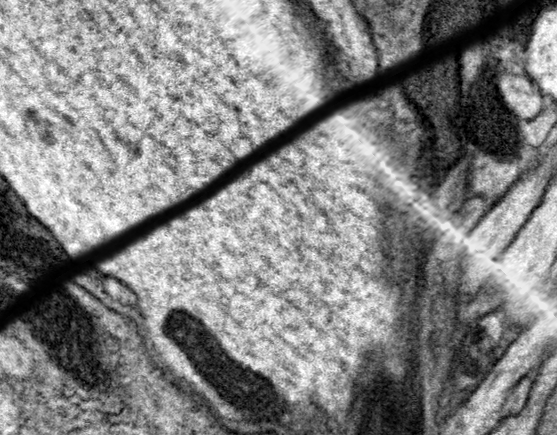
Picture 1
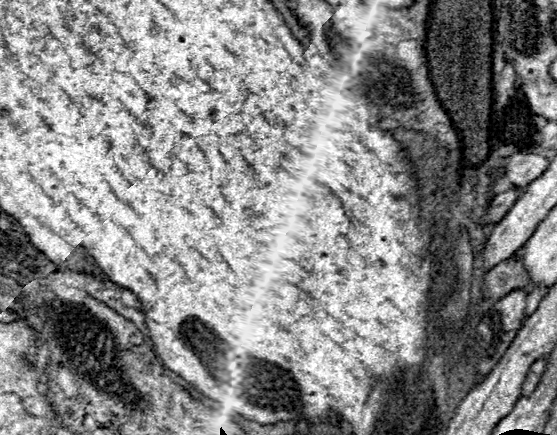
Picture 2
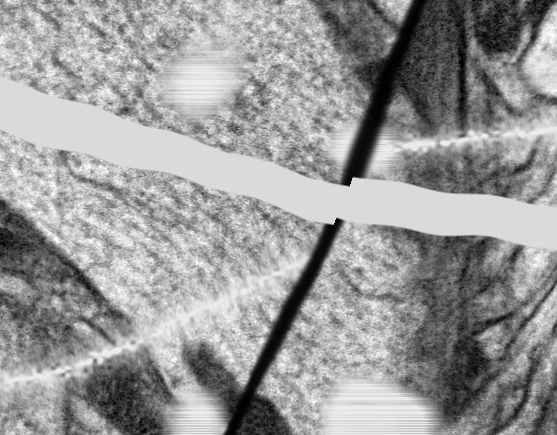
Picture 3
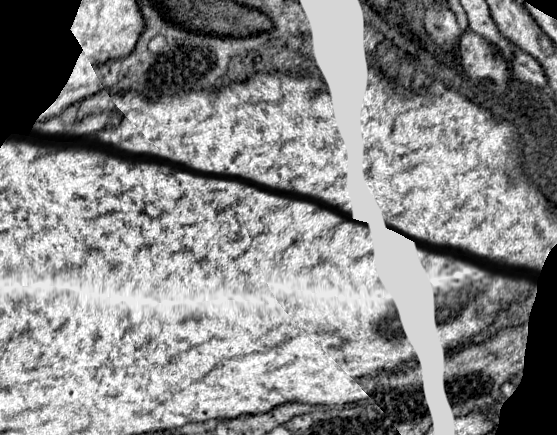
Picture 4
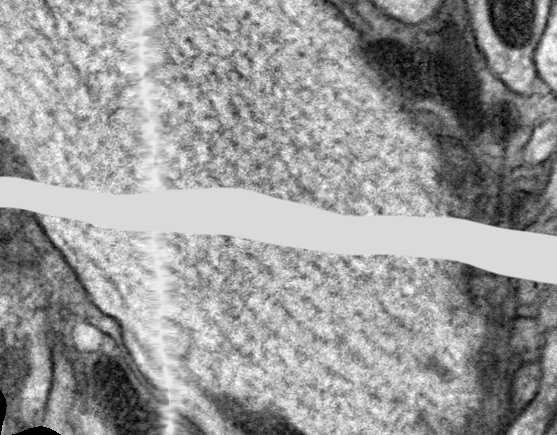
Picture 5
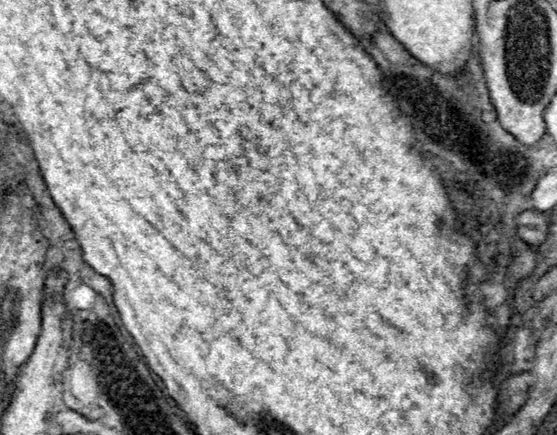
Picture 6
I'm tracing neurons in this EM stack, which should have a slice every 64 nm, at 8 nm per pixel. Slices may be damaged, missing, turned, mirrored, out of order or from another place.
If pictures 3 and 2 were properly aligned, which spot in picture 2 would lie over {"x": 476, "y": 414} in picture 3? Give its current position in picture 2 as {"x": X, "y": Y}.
{"x": 500, "y": 383}

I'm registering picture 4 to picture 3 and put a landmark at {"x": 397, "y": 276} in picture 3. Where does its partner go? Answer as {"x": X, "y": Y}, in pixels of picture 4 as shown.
{"x": 367, "y": 125}

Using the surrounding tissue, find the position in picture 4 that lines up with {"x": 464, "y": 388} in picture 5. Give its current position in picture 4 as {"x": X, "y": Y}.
{"x": 500, "y": 120}

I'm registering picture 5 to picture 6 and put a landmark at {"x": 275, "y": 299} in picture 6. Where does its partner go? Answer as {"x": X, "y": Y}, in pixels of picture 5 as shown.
{"x": 281, "y": 308}

